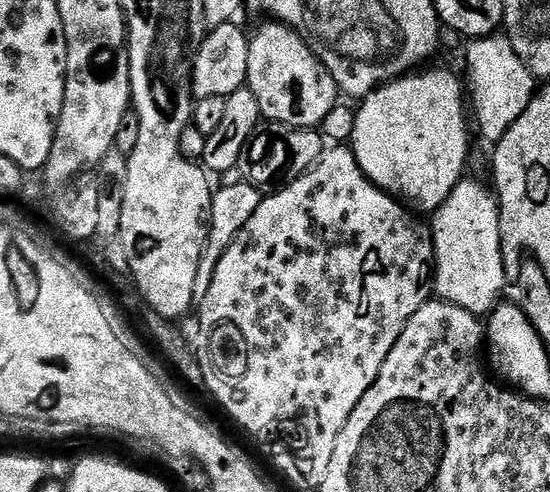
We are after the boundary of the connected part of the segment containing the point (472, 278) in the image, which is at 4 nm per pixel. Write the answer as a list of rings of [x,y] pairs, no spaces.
[[[465,181],[463,185],[459,188],[452,191],[451,197],[445,199],[443,203],[441,203],[440,207],[435,210],[435,212],[431,215],[432,218],[432,250],[430,246],[430,258],[436,261],[436,294],[435,297],[437,299],[443,300],[445,302],[449,302],[451,306],[457,306],[462,310],[467,310],[470,314],[475,314],[477,316],[482,316],[488,311],[493,309],[493,306],[497,303],[496,297],[500,294],[500,285],[503,284],[504,278],[500,275],[500,254],[501,251],[498,249],[498,206],[494,201],[493,195],[491,193],[488,194],[483,190],[482,187],[478,186],[474,182]]]

